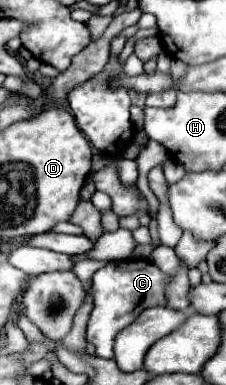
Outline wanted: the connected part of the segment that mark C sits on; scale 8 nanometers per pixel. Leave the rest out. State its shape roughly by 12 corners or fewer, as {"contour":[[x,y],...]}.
{"contour":[[112,261],[92,277],[86,341],[114,359],[114,337],[166,305],[154,263]]}

